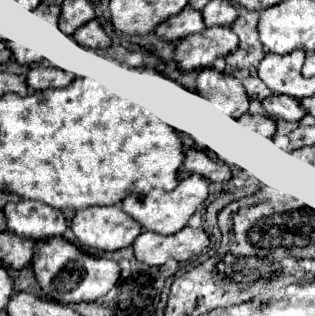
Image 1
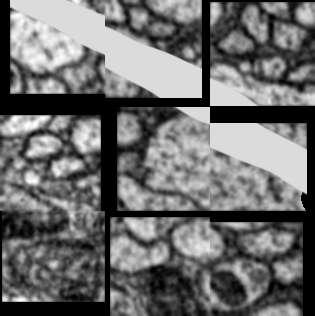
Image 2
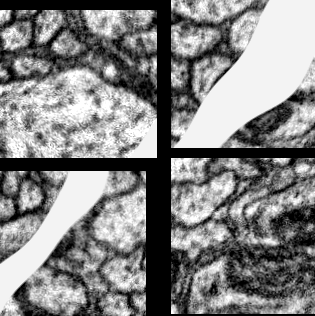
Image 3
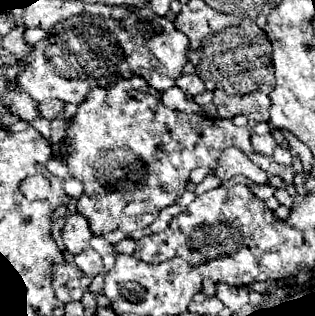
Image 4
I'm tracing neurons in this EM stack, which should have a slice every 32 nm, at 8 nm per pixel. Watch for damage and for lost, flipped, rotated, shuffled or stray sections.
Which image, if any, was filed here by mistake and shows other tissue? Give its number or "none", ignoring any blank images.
4

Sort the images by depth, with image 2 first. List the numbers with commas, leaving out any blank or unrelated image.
2, 3, 1

